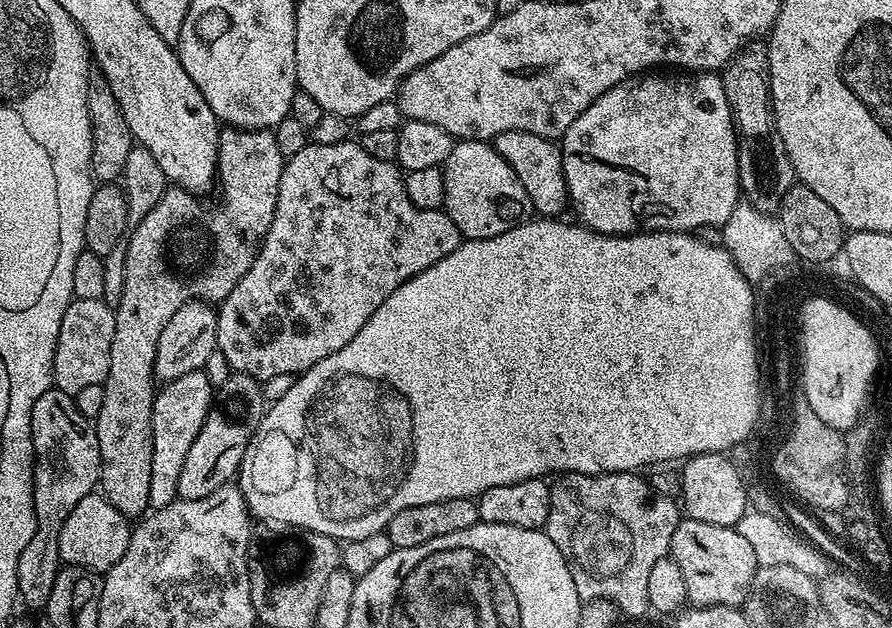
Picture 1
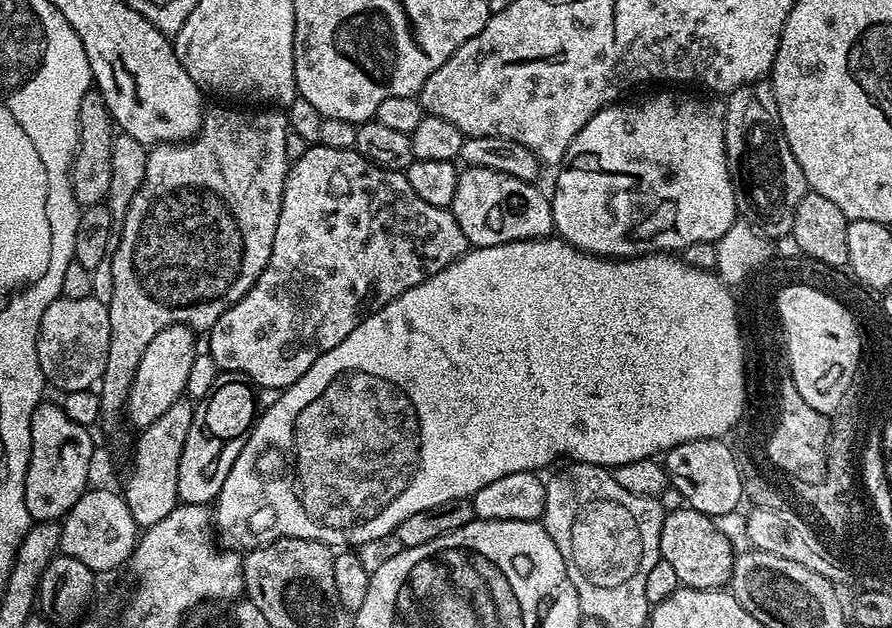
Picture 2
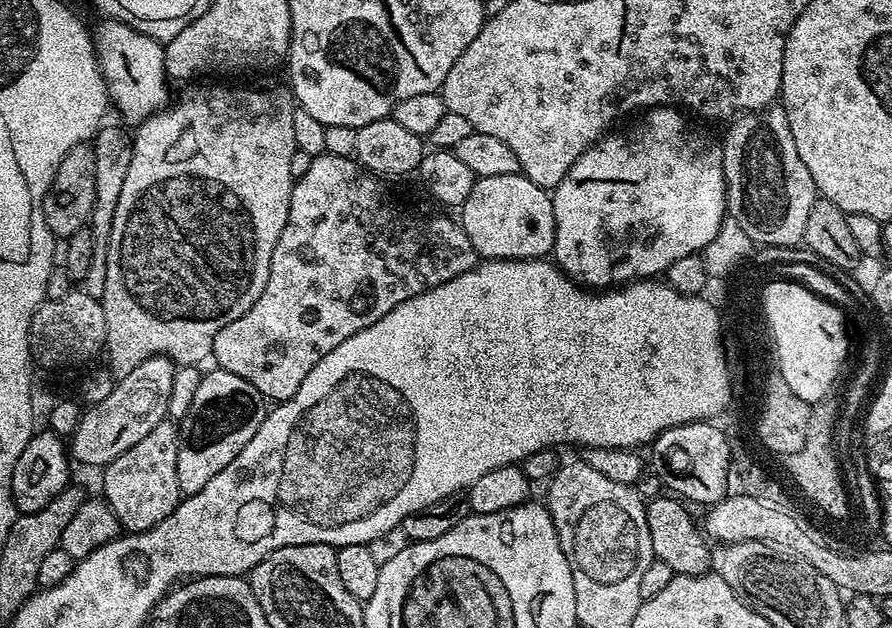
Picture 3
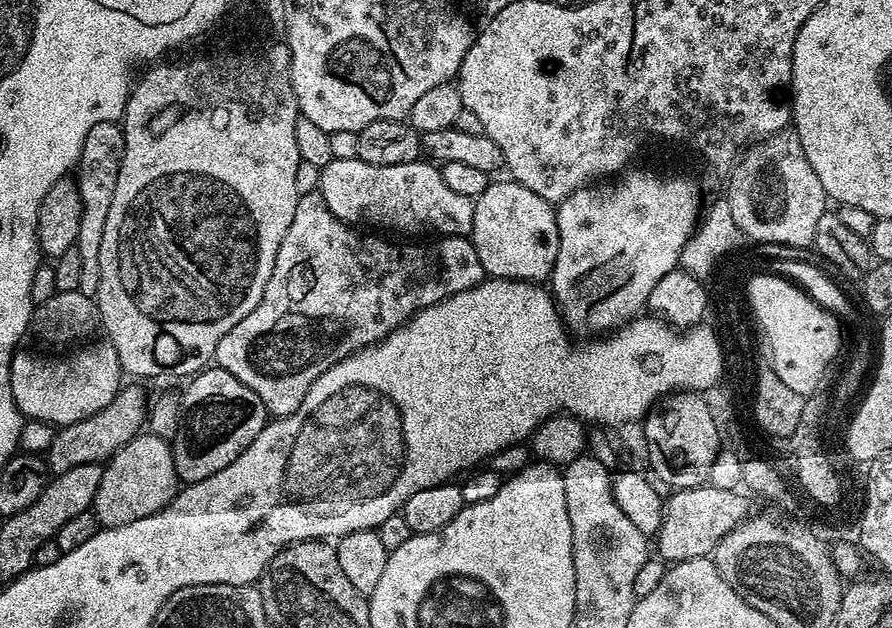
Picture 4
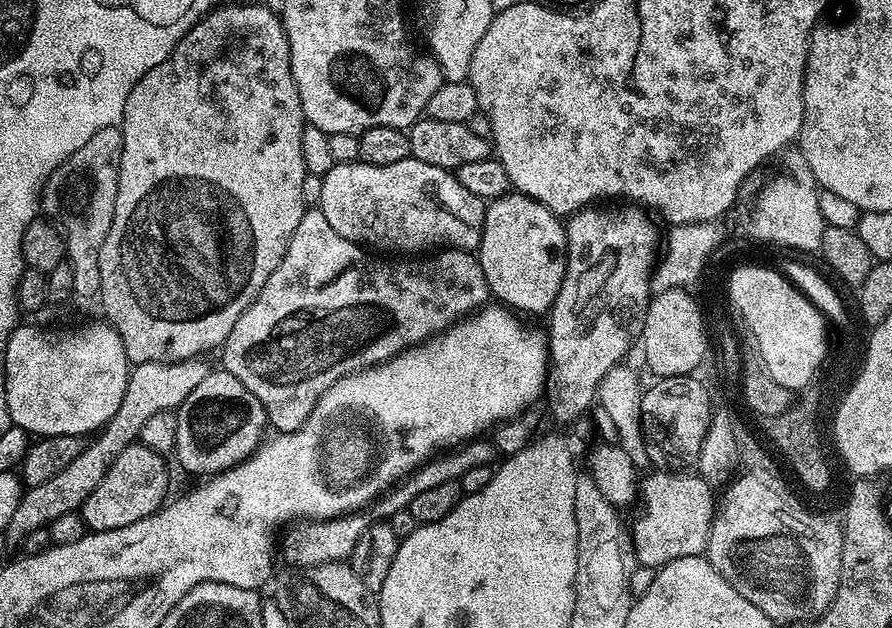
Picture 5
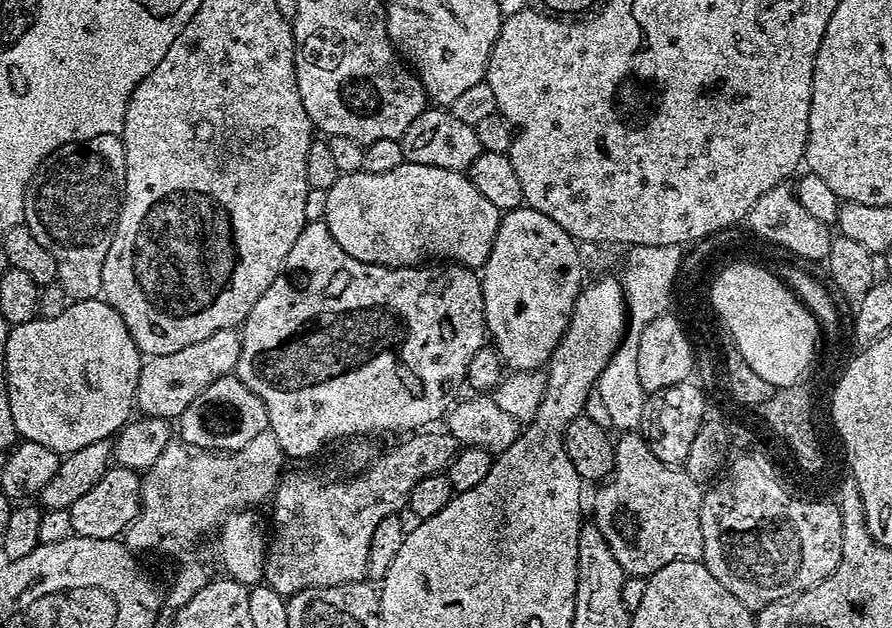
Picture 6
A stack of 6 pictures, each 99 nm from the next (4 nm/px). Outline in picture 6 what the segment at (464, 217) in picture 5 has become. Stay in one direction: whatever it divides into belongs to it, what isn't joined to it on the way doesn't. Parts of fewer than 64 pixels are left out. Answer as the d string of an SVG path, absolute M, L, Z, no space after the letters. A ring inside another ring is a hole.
M407 162L386 170L386 174L346 172L328 189L324 225L334 234L334 242L367 264L381 264L387 268L411 268L425 262L451 262L473 270L483 269L490 258L492 243L500 225L501 213L474 187L463 172L438 166L422 166Z

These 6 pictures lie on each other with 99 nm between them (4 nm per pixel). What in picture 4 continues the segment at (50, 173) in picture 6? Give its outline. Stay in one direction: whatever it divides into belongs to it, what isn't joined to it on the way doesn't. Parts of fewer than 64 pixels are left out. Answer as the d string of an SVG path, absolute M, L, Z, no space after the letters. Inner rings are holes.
M117 121L98 122L93 126L90 134L86 134L82 154L74 169L76 189L82 202L82 221L80 233L76 239L76 249L82 254L82 282L80 291L90 297L95 297L100 281L100 267L98 266L98 254L102 246L102 234L104 233L103 220L106 214L110 214L110 202L114 202L114 186L118 186L118 170L122 166L122 154L124 153L124 129Z

